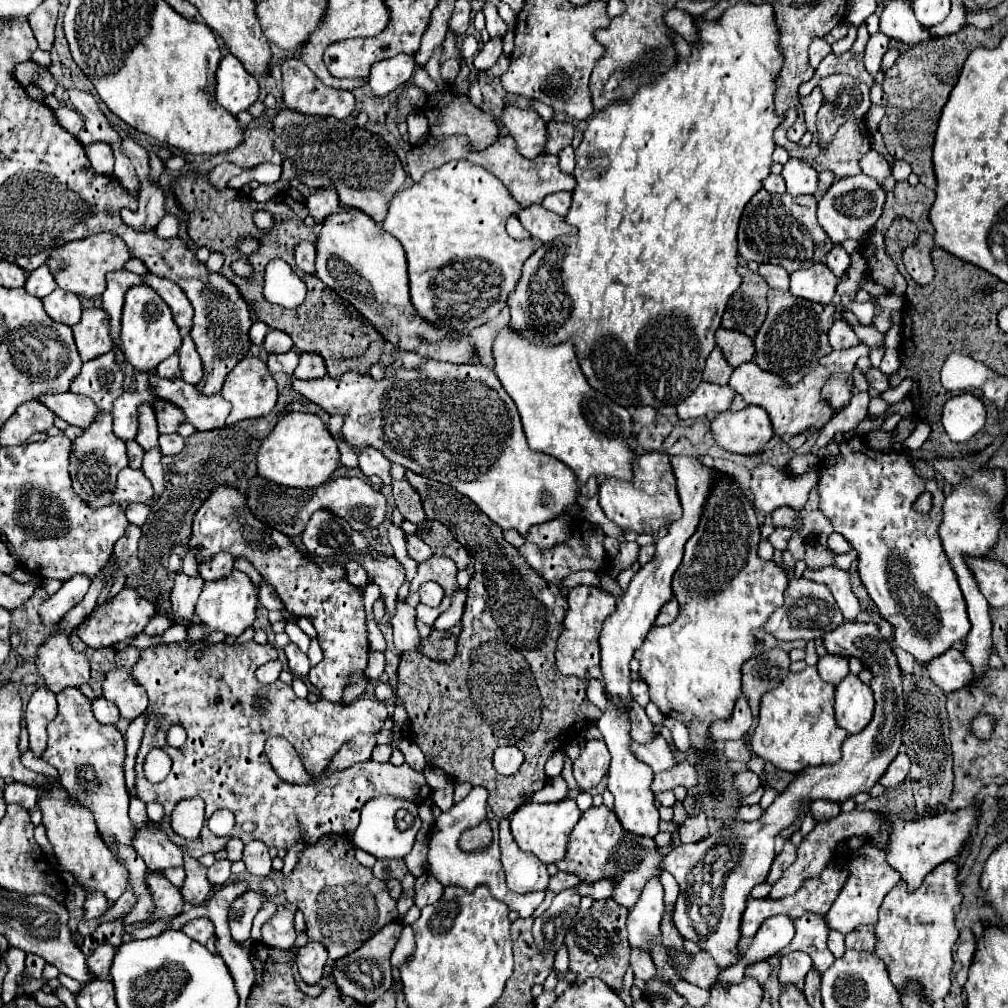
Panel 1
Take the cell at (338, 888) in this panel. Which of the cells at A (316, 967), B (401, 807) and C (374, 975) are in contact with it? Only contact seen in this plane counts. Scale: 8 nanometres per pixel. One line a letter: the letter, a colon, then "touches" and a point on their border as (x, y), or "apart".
A: touches (323, 946)
B: touches (352, 841)
C: touches (365, 941)

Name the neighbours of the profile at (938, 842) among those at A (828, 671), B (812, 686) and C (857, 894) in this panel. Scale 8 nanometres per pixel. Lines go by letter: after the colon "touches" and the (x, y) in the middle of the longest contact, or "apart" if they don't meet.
A: apart
B: apart
C: touches (891, 865)

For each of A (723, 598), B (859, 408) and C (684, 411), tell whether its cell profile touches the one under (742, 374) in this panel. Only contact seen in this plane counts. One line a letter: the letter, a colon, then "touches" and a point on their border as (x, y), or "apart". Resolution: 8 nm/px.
A: apart
B: touches (830, 420)
C: touches (732, 389)

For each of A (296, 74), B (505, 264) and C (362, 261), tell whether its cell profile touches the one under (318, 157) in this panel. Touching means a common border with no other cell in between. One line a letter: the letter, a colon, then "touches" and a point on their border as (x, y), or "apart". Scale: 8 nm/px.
A: touches (313, 115)
B: touches (389, 203)
C: touches (366, 214)

